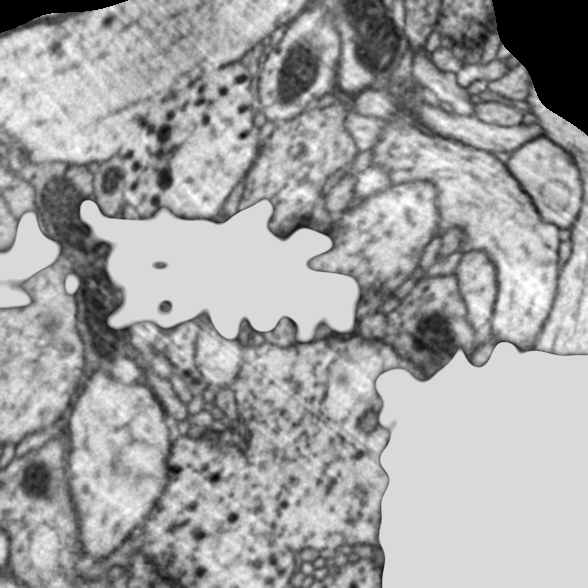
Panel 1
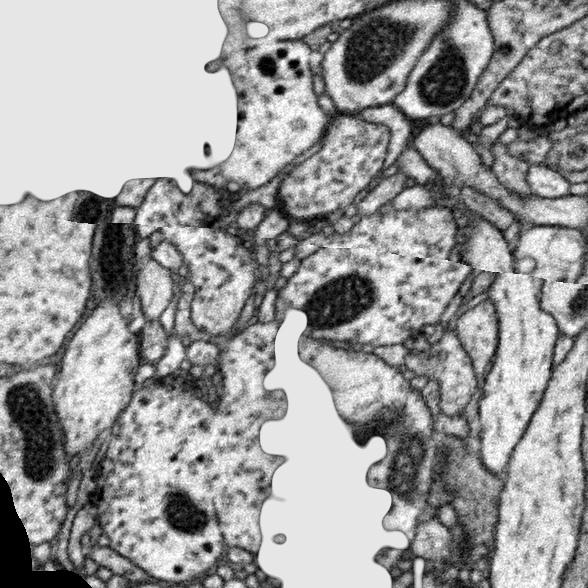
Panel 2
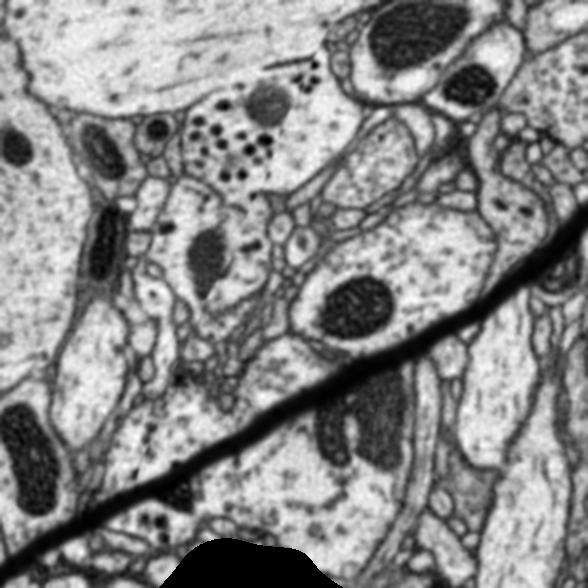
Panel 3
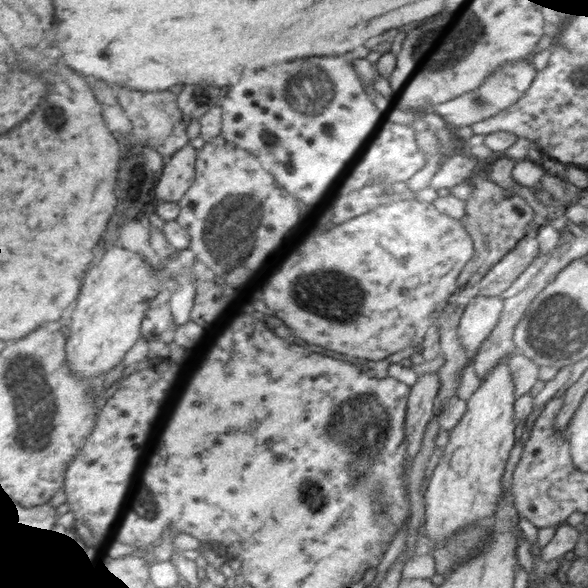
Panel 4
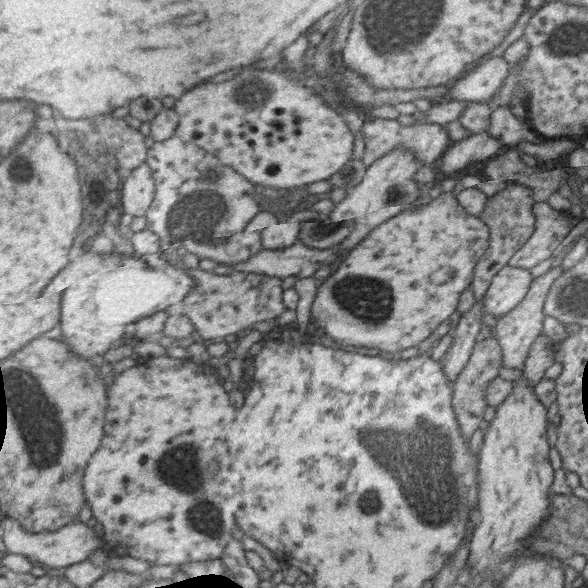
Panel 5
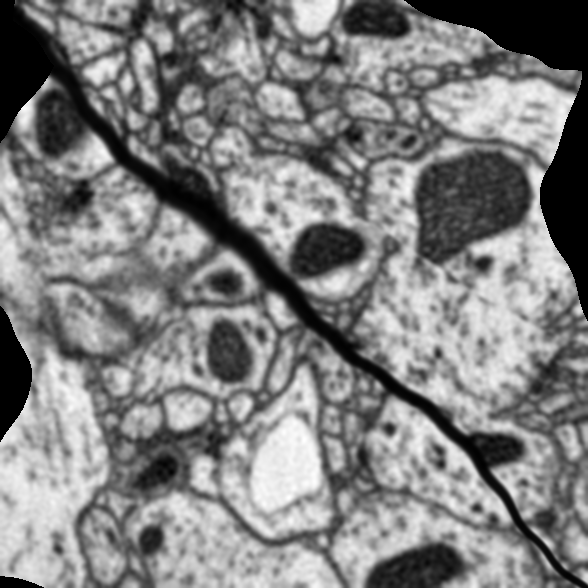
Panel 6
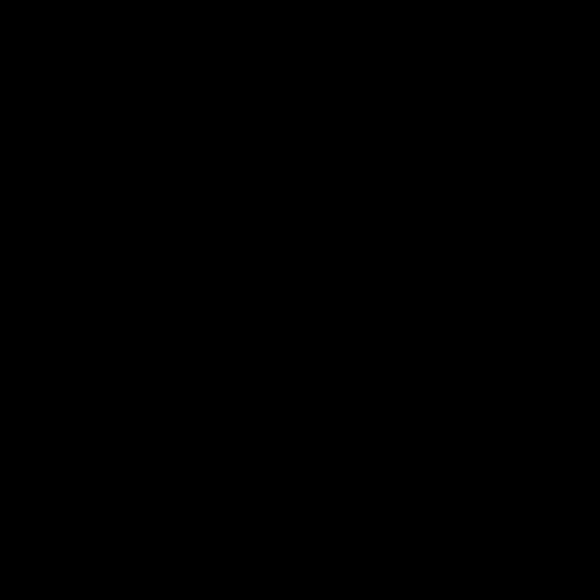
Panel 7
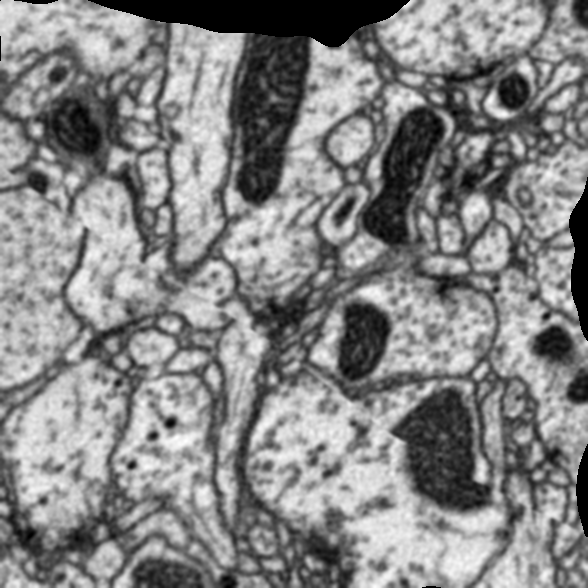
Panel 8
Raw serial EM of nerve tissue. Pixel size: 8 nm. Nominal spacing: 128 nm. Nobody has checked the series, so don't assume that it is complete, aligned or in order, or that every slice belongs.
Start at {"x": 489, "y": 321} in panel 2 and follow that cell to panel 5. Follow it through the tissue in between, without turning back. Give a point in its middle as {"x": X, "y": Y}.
{"x": 509, "y": 288}

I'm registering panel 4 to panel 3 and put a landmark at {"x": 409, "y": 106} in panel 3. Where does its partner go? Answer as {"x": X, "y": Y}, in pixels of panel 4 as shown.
{"x": 410, "y": 117}

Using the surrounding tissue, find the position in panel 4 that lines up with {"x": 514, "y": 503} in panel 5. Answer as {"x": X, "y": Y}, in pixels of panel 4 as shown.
{"x": 462, "y": 530}

